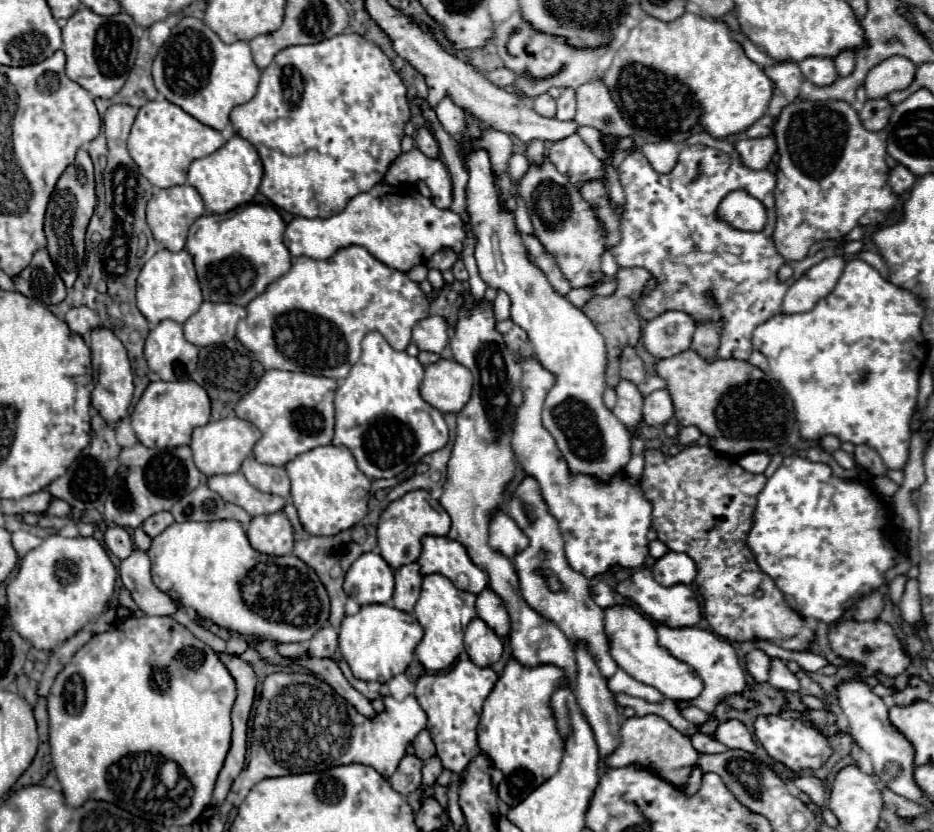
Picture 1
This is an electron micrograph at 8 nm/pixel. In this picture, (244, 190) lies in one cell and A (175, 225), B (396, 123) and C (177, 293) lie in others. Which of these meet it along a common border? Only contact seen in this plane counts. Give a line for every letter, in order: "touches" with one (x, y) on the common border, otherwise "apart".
A: touches (199, 195)
B: touches (257, 153)
C: apart

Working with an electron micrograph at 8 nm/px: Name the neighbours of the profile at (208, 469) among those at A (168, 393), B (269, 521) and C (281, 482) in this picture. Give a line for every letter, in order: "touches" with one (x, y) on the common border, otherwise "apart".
A: touches (196, 427)
B: apart
C: touches (243, 460)

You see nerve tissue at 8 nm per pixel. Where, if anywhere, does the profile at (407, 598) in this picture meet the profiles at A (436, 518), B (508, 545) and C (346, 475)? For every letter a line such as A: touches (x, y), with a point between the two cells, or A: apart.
A: touches (405, 564)
B: apart
C: apart

